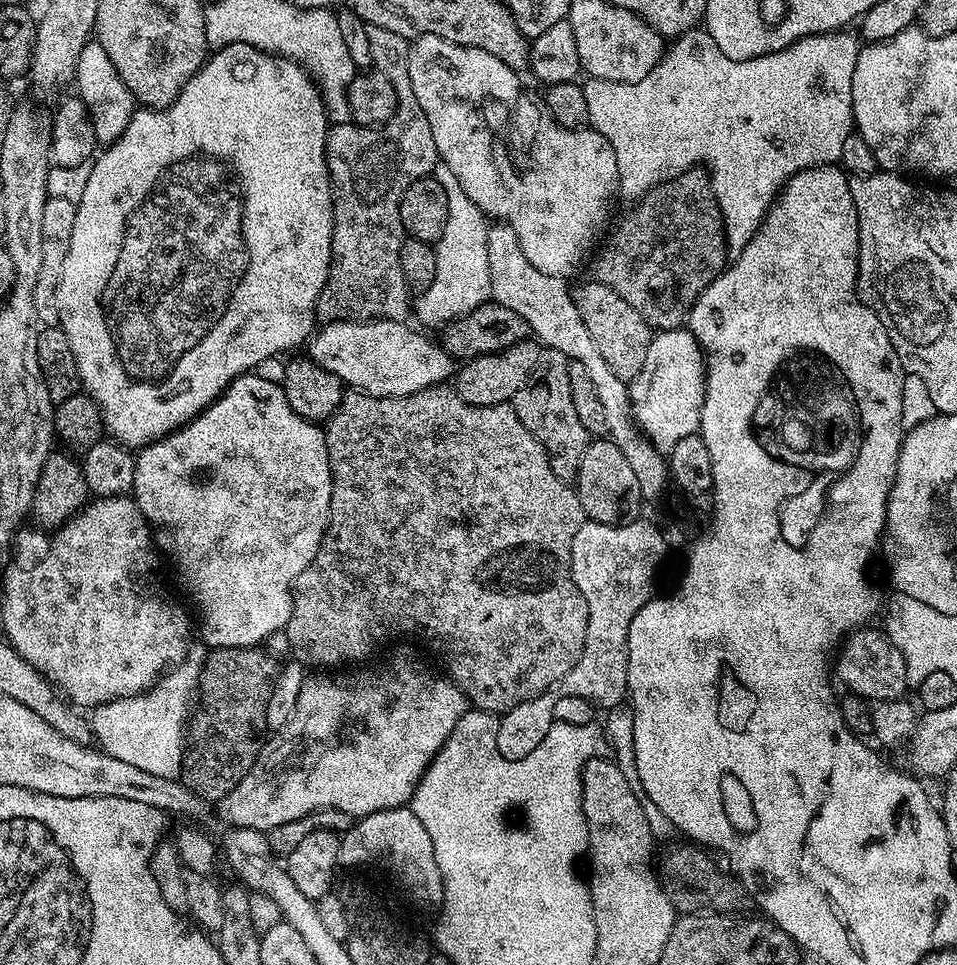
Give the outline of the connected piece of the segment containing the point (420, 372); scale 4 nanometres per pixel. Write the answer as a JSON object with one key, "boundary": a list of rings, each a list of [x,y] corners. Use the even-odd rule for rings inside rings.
{"boundary":[[[339,320],[324,324],[307,341],[306,356],[337,376],[341,384],[357,388],[368,398],[409,396],[449,381],[455,375],[455,359],[439,343],[432,344],[408,326],[399,320]]]}

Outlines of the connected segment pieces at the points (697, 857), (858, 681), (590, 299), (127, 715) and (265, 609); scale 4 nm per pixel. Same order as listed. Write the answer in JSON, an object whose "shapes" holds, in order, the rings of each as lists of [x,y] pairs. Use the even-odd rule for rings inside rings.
{"shapes":[[[[692,842],[672,844],[668,852],[659,853],[658,879],[664,893],[670,898],[673,908],[680,914],[732,914],[743,900],[746,893],[740,881],[727,871],[719,872],[712,865],[712,860],[703,847]]],[[[861,626],[855,629],[841,643],[834,660],[835,675],[839,683],[841,680],[848,687],[845,689],[849,693],[863,696],[869,702],[901,699],[905,695],[904,691],[909,691],[910,688],[906,676],[906,662],[887,633],[879,627],[872,627]]],[[[589,278],[577,288],[575,285],[571,293],[574,306],[578,306],[578,314],[582,314],[582,322],[586,322],[586,330],[590,330],[590,338],[594,338],[594,346],[598,346],[606,366],[610,366],[620,380],[633,380],[646,362],[646,350],[650,350],[654,329],[642,318],[642,314],[638,314],[638,310],[634,310],[634,306],[630,306],[630,302],[595,278]]],[[[193,647],[182,663],[175,665],[139,696],[96,705],[90,723],[95,743],[103,752],[121,762],[130,762],[130,766],[138,766],[138,770],[146,770],[146,774],[158,774],[158,778],[179,777],[186,747],[186,721],[190,716],[188,699],[191,696],[193,699],[197,691],[206,655],[205,649],[200,648]]],[[[245,374],[239,376],[228,385],[228,389],[220,395],[210,407],[204,408],[197,416],[188,424],[183,424],[170,435],[162,437],[160,440],[154,441],[152,444],[146,444],[143,448],[135,453],[136,465],[134,466],[134,482],[132,483],[132,492],[136,505],[142,510],[142,514],[148,520],[149,524],[155,528],[154,539],[157,549],[161,553],[164,552],[170,559],[176,563],[176,568],[180,571],[180,576],[185,580],[184,588],[192,595],[192,600],[196,603],[196,608],[200,611],[200,632],[198,628],[198,636],[205,640],[203,643],[209,649],[214,648],[255,648],[263,645],[267,636],[272,636],[275,632],[283,633],[288,627],[288,619],[292,613],[292,590],[296,583],[296,579],[302,574],[302,570],[306,570],[314,562],[314,558],[320,549],[320,543],[324,541],[324,532],[328,529],[328,519],[330,518],[330,502],[332,501],[332,471],[330,470],[330,458],[328,457],[328,447],[326,446],[326,438],[324,437],[324,428],[317,426],[311,420],[304,420],[298,414],[294,414],[294,410],[290,406],[290,402],[286,402],[286,394],[283,387],[274,382],[266,382],[266,378],[258,378],[255,374]]]]}

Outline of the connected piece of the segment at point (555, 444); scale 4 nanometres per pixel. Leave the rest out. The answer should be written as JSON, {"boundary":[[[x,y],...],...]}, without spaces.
{"boundary":[[[549,348],[541,351],[540,361],[536,363],[536,368],[530,374],[530,378],[518,390],[518,394],[513,396],[510,403],[518,414],[518,418],[534,434],[536,439],[542,442],[542,446],[548,451],[548,461],[558,474],[560,480],[569,482],[575,481],[578,474],[578,466],[582,462],[582,454],[586,454],[590,443],[590,437],[586,426],[582,426],[582,421],[578,419],[578,413],[574,410],[574,398],[570,394],[570,374],[568,373],[569,359],[563,356],[558,350]]]}

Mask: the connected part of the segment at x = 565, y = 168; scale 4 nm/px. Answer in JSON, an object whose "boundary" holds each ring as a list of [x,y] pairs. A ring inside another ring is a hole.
{"boundary":[[[434,34],[420,36],[410,44],[410,82],[434,133],[439,163],[450,166],[462,190],[466,190],[466,198],[478,210],[514,230],[514,238],[518,238],[518,246],[522,246],[522,254],[534,270],[568,278],[583,266],[588,255],[593,255],[605,235],[604,227],[612,216],[612,199],[617,199],[620,190],[618,158],[614,146],[595,128],[562,127],[543,103],[524,89],[520,76],[517,69],[486,50],[446,42],[446,38]]]}

